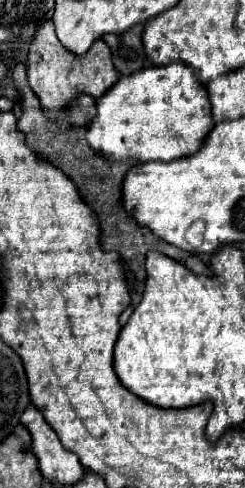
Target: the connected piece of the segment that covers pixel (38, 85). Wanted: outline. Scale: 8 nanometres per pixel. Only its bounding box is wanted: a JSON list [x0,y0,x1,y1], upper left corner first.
[27,20,119,118]

